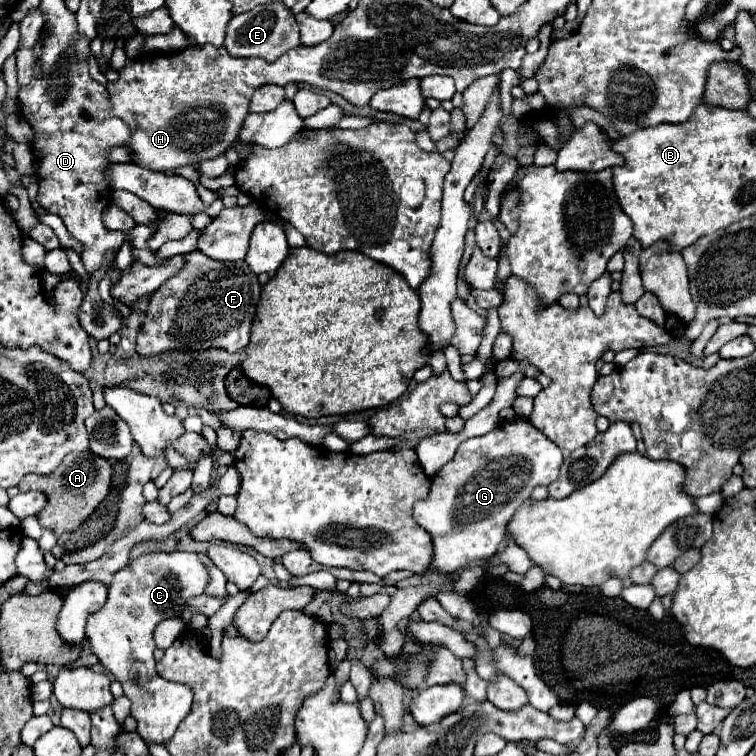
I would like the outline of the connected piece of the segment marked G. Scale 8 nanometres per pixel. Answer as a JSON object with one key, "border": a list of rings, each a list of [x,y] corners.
{"border":[[[528,418],[500,422],[492,432],[480,438],[464,440],[454,458],[432,476],[428,496],[414,504],[414,520],[432,536],[434,544],[434,556],[428,568],[442,574],[456,574],[472,562],[496,554],[498,544],[506,538],[506,524],[512,514],[530,498],[530,492],[536,486],[548,486],[558,478],[562,460],[564,456],[560,448],[540,430],[536,430]]]}

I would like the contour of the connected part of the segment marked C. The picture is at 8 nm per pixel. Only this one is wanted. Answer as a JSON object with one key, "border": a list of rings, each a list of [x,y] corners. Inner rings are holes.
{"border":[[[194,552],[144,554],[114,574],[106,604],[90,614],[86,622],[86,638],[92,652],[122,684],[124,694],[132,702],[138,734],[148,744],[166,744],[192,706],[192,690],[184,684],[160,678],[154,668],[154,628],[162,620],[174,618],[188,598],[204,594],[208,582],[210,574]]]}

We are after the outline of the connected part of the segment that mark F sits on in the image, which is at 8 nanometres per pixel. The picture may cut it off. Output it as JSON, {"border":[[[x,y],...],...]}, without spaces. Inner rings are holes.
{"border":[[[200,250],[182,256],[182,270],[150,296],[150,310],[146,310],[146,318],[142,320],[136,352],[144,358],[168,350],[220,348],[226,352],[242,352],[250,342],[250,326],[260,300],[256,274],[242,260],[220,262]]]}

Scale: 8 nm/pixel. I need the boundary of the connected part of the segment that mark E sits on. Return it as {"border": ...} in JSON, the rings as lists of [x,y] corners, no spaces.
{"border":[[[272,2],[266,6],[256,6],[250,12],[238,14],[232,18],[228,24],[228,34],[226,34],[226,50],[234,58],[262,58],[266,62],[274,62],[278,56],[286,54],[288,50],[300,46],[300,34],[298,34],[298,24],[290,8],[282,2]]]}

